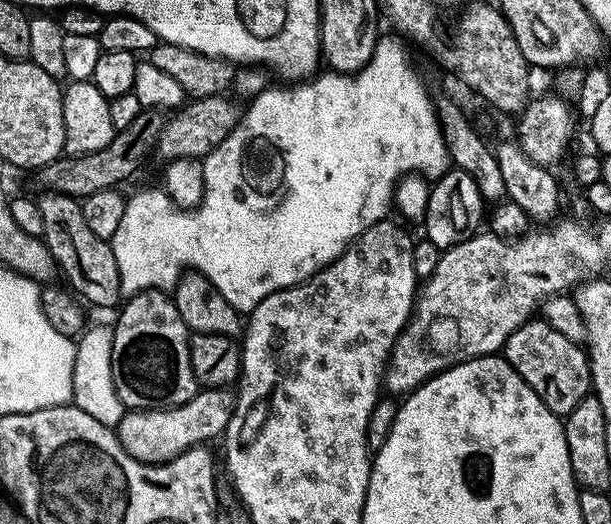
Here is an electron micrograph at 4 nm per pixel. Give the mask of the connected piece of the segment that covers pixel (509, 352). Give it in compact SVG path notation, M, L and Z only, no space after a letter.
M530 319L520 325L505 341L503 356L527 383L527 387L531 387L531 391L535 391L535 395L539 395L539 399L543 399L543 403L547 403L547 407L555 414L568 415L575 411L575 407L579 407L584 397L590 396L591 378L586 350L578 342L567 339L567 335L559 335L559 331L555 331L555 327L551 327L544 319Z

